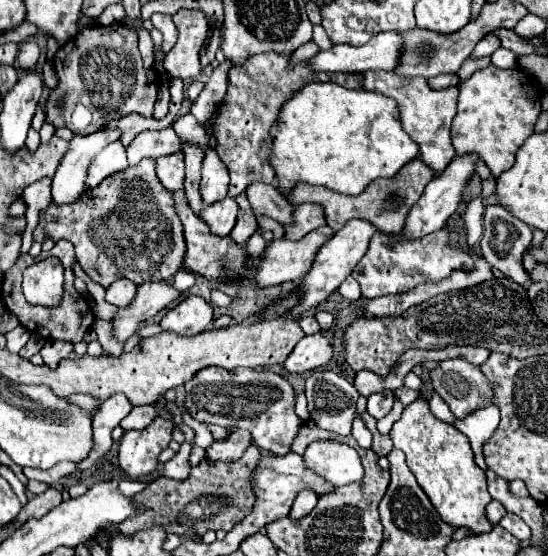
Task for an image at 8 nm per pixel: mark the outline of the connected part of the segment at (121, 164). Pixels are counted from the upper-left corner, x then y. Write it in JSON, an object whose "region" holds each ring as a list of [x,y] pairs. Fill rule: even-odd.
{"region":[[[120,141],[110,143],[106,149],[100,151],[100,155],[96,155],[88,167],[88,175],[84,179],[86,189],[96,187],[102,177],[108,177],[116,171],[122,171],[128,167],[128,159],[126,159],[126,149]]]}

